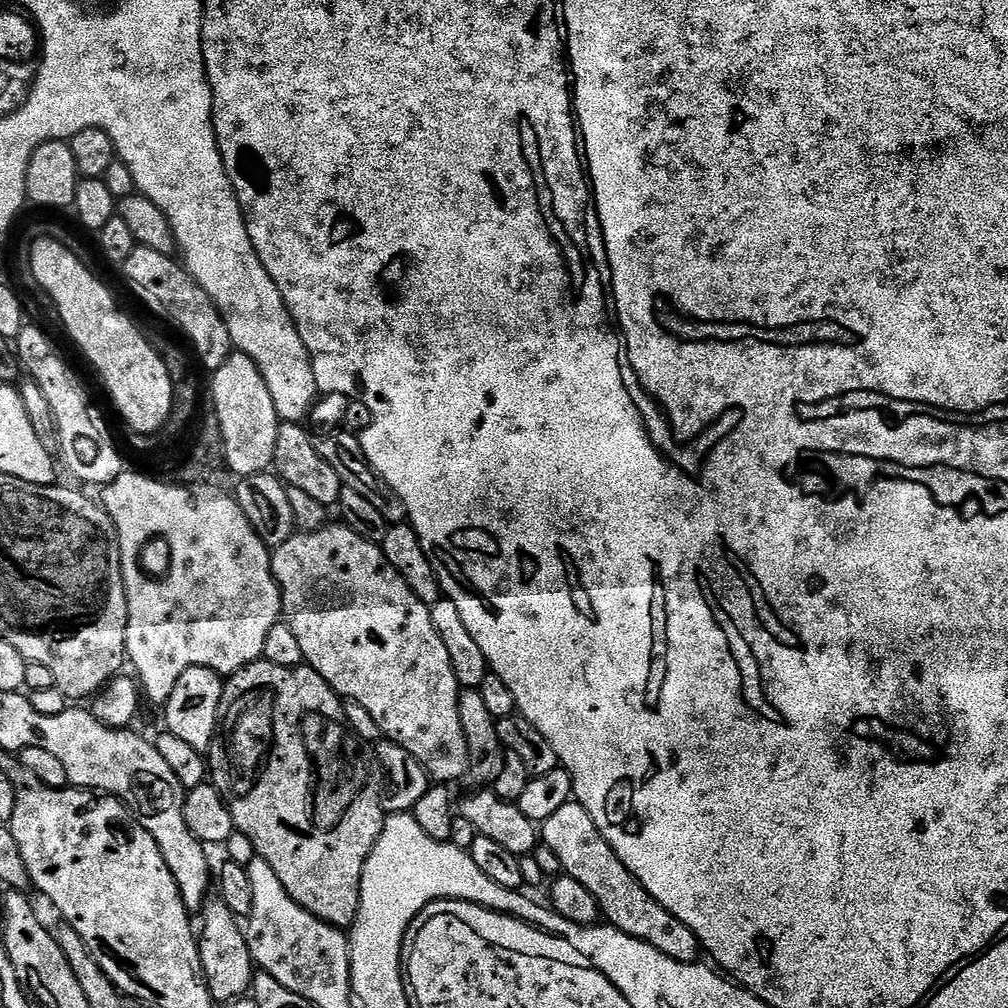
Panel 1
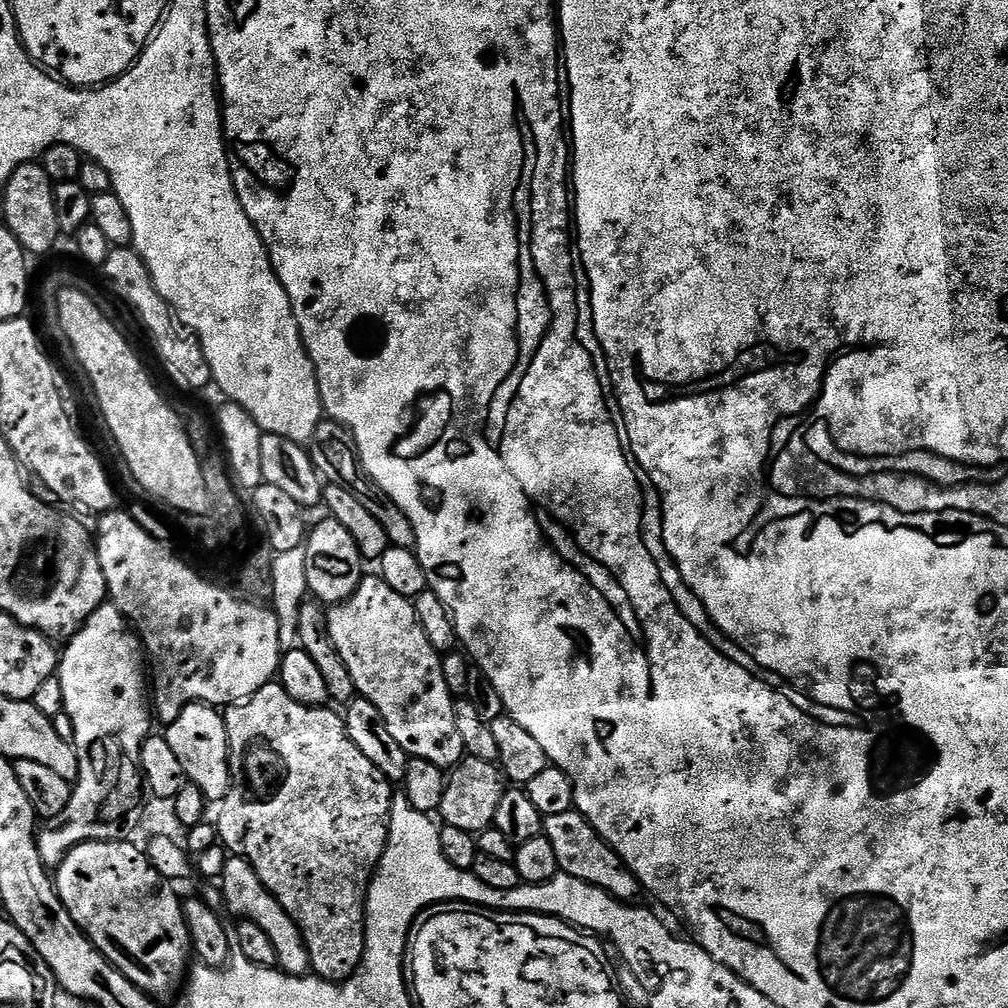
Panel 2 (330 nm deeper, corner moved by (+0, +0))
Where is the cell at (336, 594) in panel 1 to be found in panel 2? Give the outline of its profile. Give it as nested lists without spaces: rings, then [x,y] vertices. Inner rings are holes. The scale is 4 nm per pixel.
[[[368,574],[348,600],[327,609],[330,642],[342,658],[357,693],[378,706],[390,735],[409,758],[451,770],[464,759],[462,734],[454,722],[456,700],[442,674],[441,653],[430,646],[416,617],[415,603],[390,590],[379,574]]]

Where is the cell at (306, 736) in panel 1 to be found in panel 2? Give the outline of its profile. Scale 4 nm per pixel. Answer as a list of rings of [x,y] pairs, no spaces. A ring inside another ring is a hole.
[[[279,682],[262,686],[246,701],[233,704],[223,713],[226,734],[228,735],[228,774],[230,783],[224,796],[218,819],[218,840],[233,857],[245,860],[258,874],[262,886],[290,914],[292,921],[304,939],[306,950],[310,954],[311,971],[322,980],[339,982],[349,980],[360,968],[364,957],[364,905],[368,902],[368,886],[376,875],[382,854],[386,850],[388,828],[392,824],[393,785],[379,772],[374,764],[354,746],[350,734],[344,725],[343,715],[339,711],[331,712],[331,707],[311,708],[302,706],[286,694]]]

